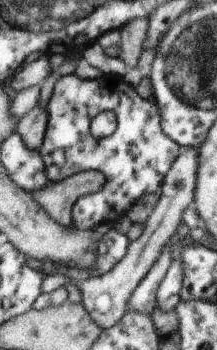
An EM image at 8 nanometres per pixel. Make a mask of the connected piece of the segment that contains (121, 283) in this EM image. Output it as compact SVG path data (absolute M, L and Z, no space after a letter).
M190 147L180 148L179 156L170 165L168 172L163 176L162 186L160 186L160 196L148 215L145 223L146 228L138 240L131 241L126 256L110 271L99 277L92 277L82 281L79 276L71 272L66 275L61 269L55 274L50 274L42 282L42 293L49 293L62 287L67 281L75 285L82 294L82 302L91 314L91 317L103 329L112 328L117 325L122 317L129 310L129 302L134 291L146 278L148 269L159 257L162 247L172 239L182 227L181 217L184 208L193 200L193 190L195 187L195 172L197 167L197 151Z

